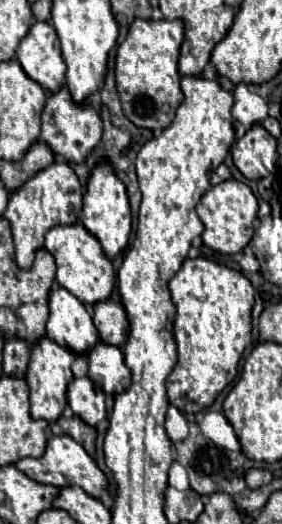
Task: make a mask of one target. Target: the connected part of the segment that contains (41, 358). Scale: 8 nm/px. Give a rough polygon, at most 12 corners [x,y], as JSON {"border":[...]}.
{"border":[[39,338],[25,380],[31,416],[53,422],[65,396],[75,354]]}

